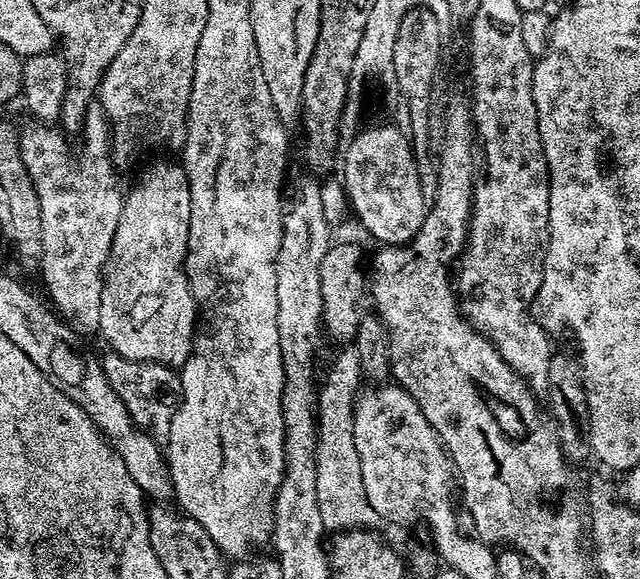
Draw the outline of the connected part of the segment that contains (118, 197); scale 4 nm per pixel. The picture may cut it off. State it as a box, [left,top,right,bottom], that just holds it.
[21,105,124,335]

